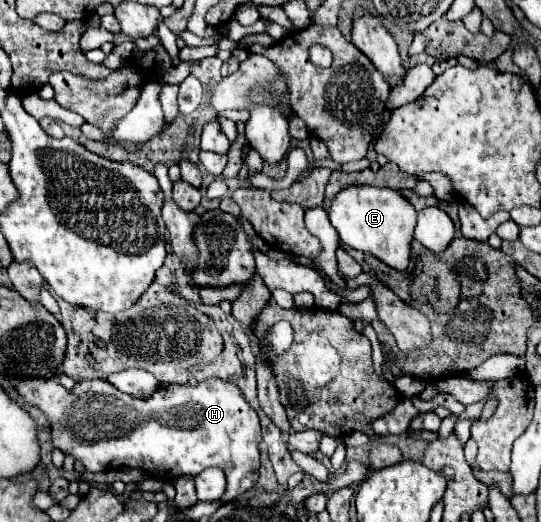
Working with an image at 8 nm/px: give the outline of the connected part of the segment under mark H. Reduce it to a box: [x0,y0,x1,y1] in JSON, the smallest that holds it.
[16,377,262,503]

